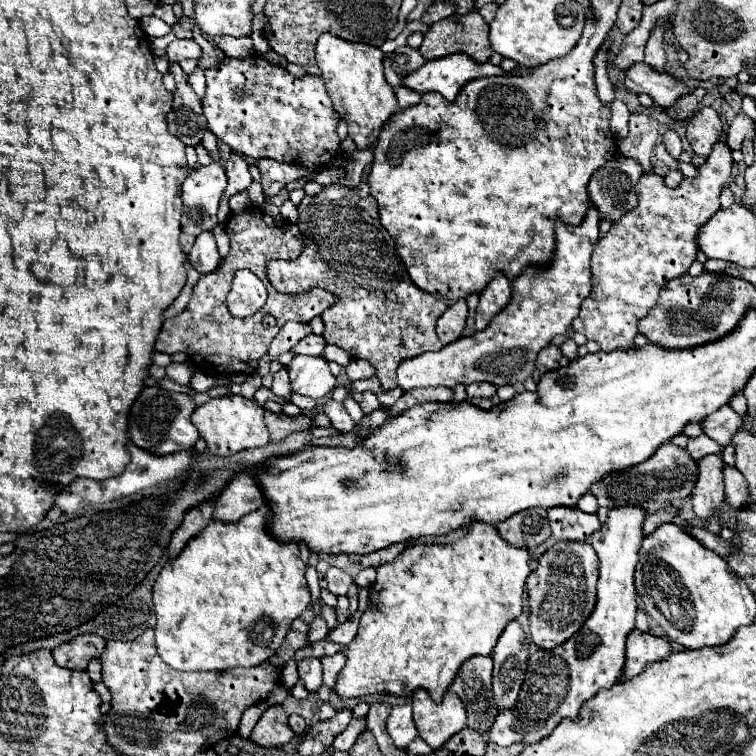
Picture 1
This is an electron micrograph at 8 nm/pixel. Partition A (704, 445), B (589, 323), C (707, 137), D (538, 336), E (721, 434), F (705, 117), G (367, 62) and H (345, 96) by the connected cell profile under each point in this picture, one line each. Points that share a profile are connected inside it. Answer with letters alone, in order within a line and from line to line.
A
B
C F
D
E
G H

